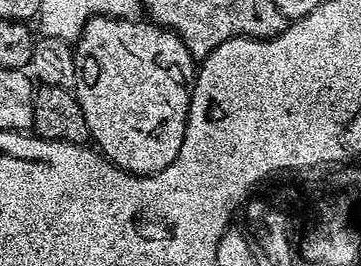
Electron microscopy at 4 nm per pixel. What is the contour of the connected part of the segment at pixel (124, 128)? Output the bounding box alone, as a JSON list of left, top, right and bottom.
[72,17,196,175]

